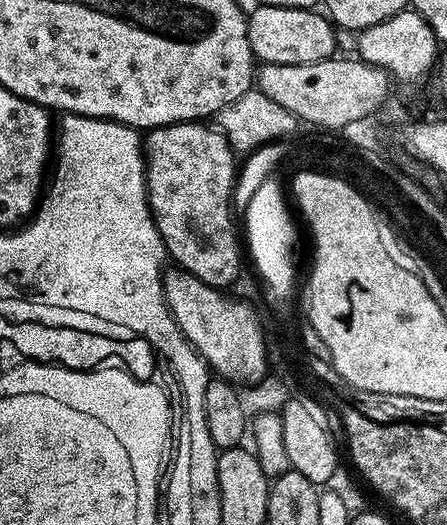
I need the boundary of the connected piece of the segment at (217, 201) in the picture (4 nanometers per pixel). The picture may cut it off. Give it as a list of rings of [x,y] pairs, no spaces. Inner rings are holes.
[[[197,121],[153,127],[147,132],[142,146],[148,177],[148,205],[152,209],[152,220],[164,242],[165,252],[171,258],[173,255],[183,270],[206,281],[206,285],[228,289],[240,275],[240,245],[242,249],[241,236],[240,239],[236,236],[236,223],[232,220],[233,186],[238,174],[238,163],[232,160],[232,144],[223,131]]]

